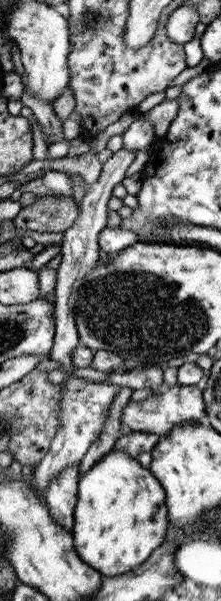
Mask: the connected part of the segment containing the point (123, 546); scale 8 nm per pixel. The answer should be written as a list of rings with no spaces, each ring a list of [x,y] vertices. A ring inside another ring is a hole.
[[[111,450],[98,462],[95,462],[95,465],[92,465],[91,469],[88,469],[87,472],[79,478],[77,499],[72,530],[75,551],[81,556],[83,562],[95,568],[101,575],[116,576],[135,569],[137,566],[141,565],[161,543],[164,543],[165,534],[170,525],[169,518],[167,518],[167,504],[165,504],[165,488],[163,488],[163,485],[159,483],[157,477],[151,473],[149,468],[142,467],[137,458],[127,454],[127,452],[123,452],[123,450]]]

